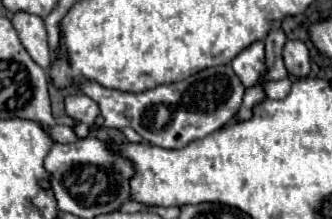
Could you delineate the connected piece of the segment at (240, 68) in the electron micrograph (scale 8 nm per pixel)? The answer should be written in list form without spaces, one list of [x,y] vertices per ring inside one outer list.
[[[263,41],[251,43],[247,49],[243,49],[233,61],[231,67],[235,75],[241,79],[245,87],[251,87],[261,77],[261,71],[265,71],[265,47]]]

